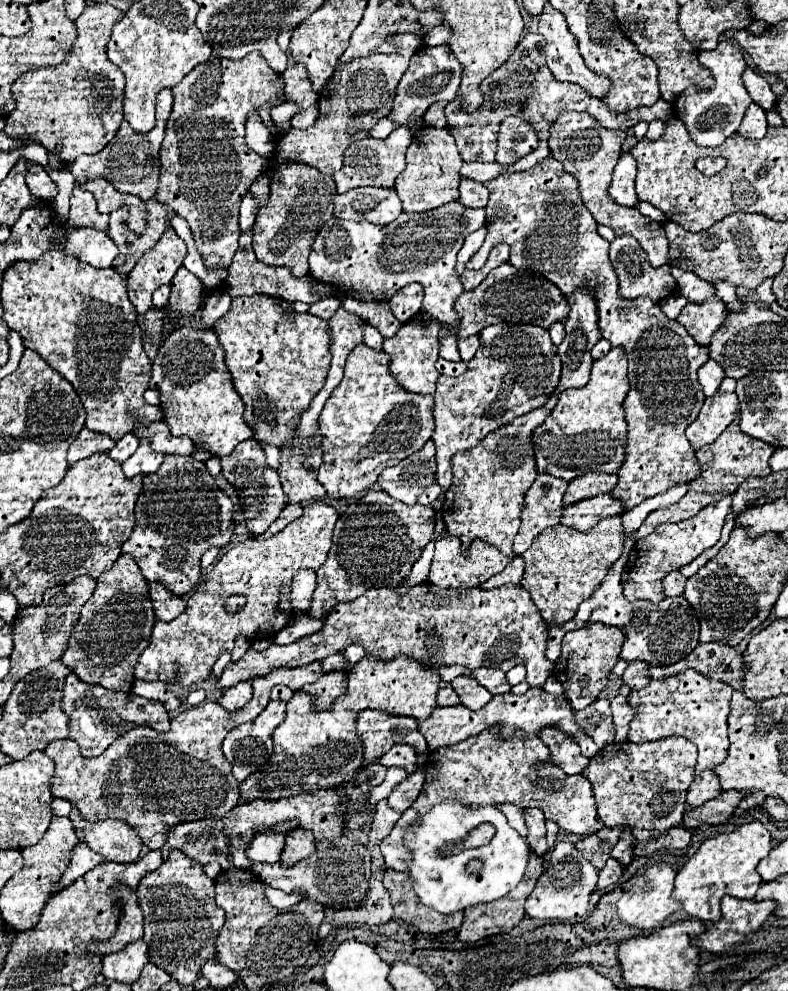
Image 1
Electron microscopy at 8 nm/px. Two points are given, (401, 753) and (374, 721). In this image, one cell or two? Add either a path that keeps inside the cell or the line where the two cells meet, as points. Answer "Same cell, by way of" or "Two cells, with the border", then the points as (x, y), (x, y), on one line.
Two cells, with the border (378, 761), (396, 744), (409, 744), (414, 748), (417, 755)

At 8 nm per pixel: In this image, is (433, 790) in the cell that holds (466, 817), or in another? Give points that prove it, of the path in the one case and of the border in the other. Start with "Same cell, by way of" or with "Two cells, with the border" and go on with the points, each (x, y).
Two cells, with the border (421, 816), (421, 813), (428, 812), (429, 809), (439, 804), (439, 801), (444, 800), (463, 801), (465, 805), (471, 805), (471, 807), (492, 806)

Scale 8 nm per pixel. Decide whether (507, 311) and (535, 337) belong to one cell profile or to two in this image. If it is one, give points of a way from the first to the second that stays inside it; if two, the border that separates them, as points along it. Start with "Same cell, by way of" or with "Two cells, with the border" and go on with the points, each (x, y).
Two cells, with the border (478, 335), (484, 328), (499, 323), (510, 325), (533, 324), (534, 326), (549, 330)

